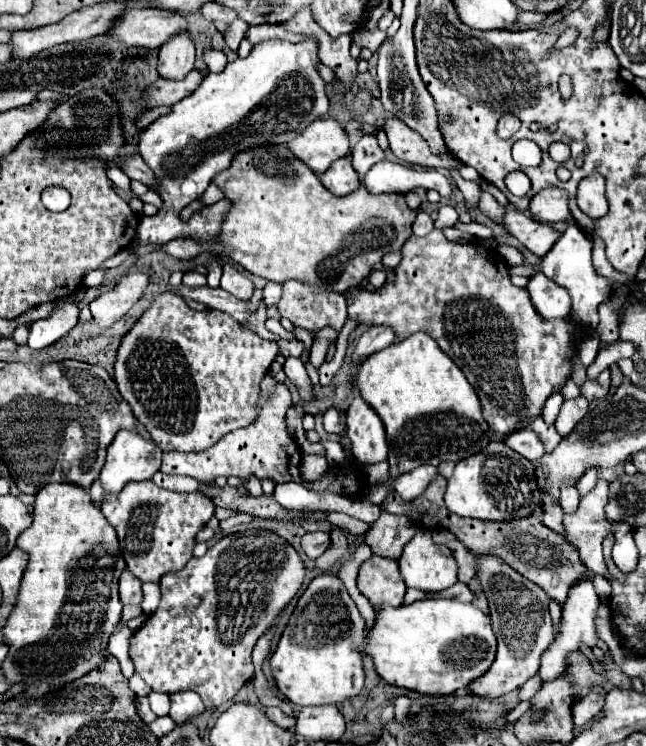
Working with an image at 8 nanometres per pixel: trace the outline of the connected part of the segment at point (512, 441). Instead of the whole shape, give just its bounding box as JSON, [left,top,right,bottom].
[505,429,545,461]

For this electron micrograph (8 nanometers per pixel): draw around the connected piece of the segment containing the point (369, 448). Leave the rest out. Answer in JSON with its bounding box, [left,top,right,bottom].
[345,395,389,465]

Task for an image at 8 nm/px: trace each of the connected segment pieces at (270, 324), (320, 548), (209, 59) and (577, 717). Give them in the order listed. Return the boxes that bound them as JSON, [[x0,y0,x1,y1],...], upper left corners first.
[[265,318,296,341],[301,531,331,559],[203,47,227,73],[573,687,606,726]]

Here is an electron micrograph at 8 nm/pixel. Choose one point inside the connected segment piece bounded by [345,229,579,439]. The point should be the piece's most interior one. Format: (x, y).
(458, 293)

